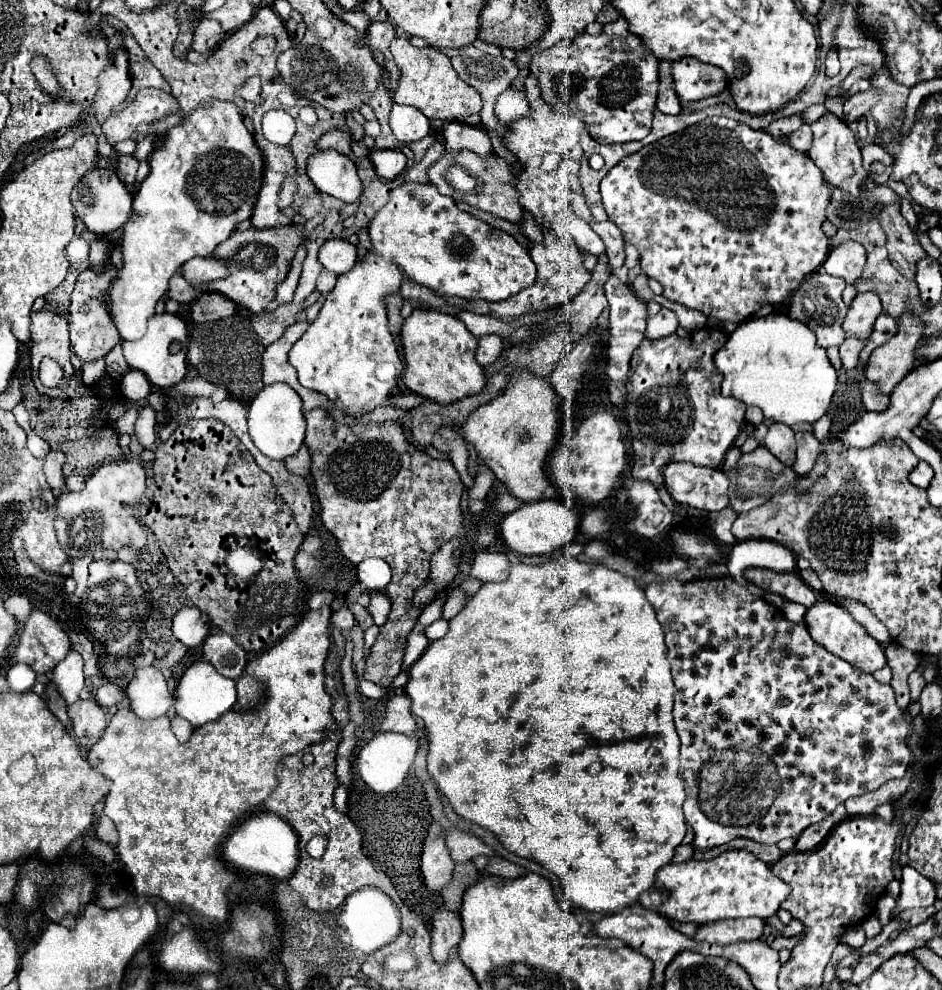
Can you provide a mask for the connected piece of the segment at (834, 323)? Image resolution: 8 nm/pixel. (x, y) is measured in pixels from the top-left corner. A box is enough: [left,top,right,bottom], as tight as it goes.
[790,270,848,346]

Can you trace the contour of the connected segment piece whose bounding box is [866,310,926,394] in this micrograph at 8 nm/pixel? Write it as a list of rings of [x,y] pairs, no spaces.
[[[906,310],[898,320],[898,332],[878,346],[868,362],[868,380],[878,382],[884,394],[890,394],[892,388],[916,366],[914,348],[924,334],[926,322]]]

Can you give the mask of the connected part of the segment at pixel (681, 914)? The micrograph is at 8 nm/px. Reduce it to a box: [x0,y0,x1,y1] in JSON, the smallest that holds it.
[640,850,790,924]

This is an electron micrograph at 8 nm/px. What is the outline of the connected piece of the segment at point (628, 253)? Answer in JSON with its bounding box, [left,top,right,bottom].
[624,243,640,269]

